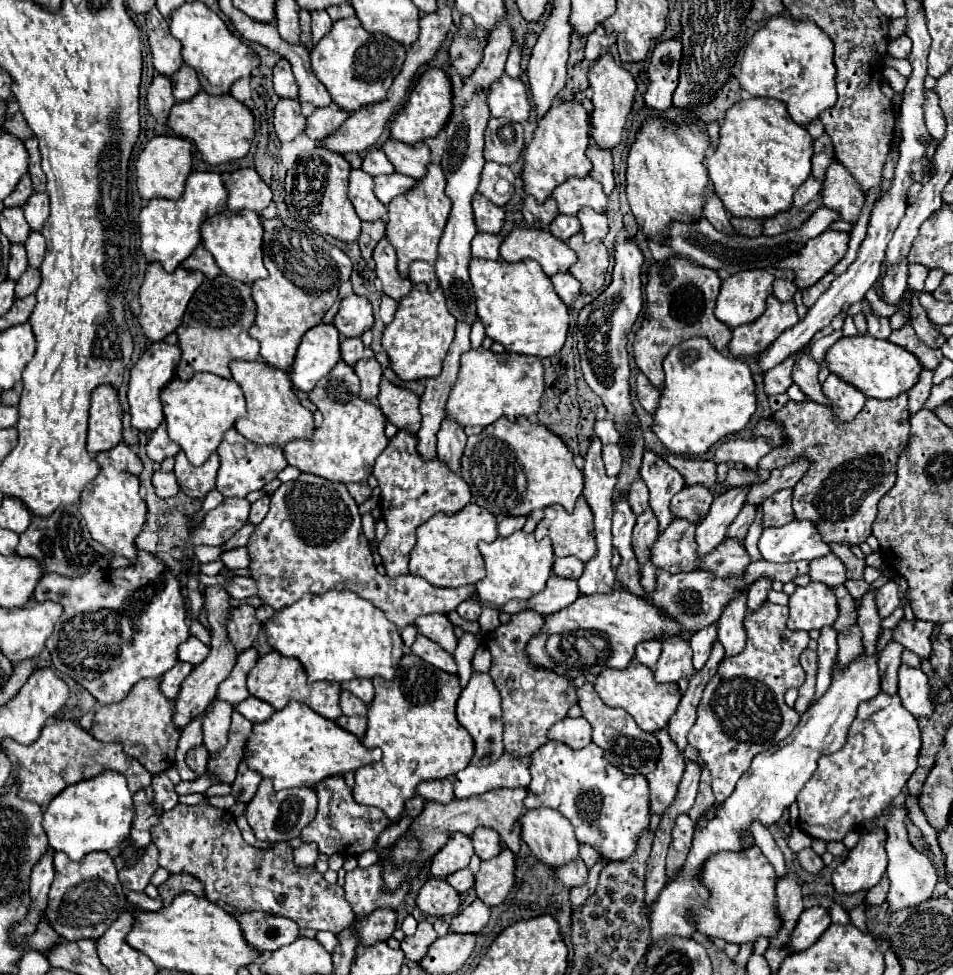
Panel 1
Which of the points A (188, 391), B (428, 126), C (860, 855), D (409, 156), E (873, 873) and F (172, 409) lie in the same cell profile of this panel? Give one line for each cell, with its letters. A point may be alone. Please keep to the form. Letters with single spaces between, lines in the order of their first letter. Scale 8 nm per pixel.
A F
B
C E
D

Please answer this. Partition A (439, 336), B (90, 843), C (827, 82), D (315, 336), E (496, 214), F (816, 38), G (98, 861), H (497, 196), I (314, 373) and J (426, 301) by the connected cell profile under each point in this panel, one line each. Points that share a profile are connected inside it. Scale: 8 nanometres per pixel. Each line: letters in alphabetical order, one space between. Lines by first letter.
A J
B
C F
D I
E
G
H

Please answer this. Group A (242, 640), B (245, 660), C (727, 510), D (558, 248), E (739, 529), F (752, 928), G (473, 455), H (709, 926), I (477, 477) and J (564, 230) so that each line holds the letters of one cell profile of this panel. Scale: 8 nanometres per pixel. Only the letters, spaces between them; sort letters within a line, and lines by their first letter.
A
B
C
D
E
F H
G I
J

